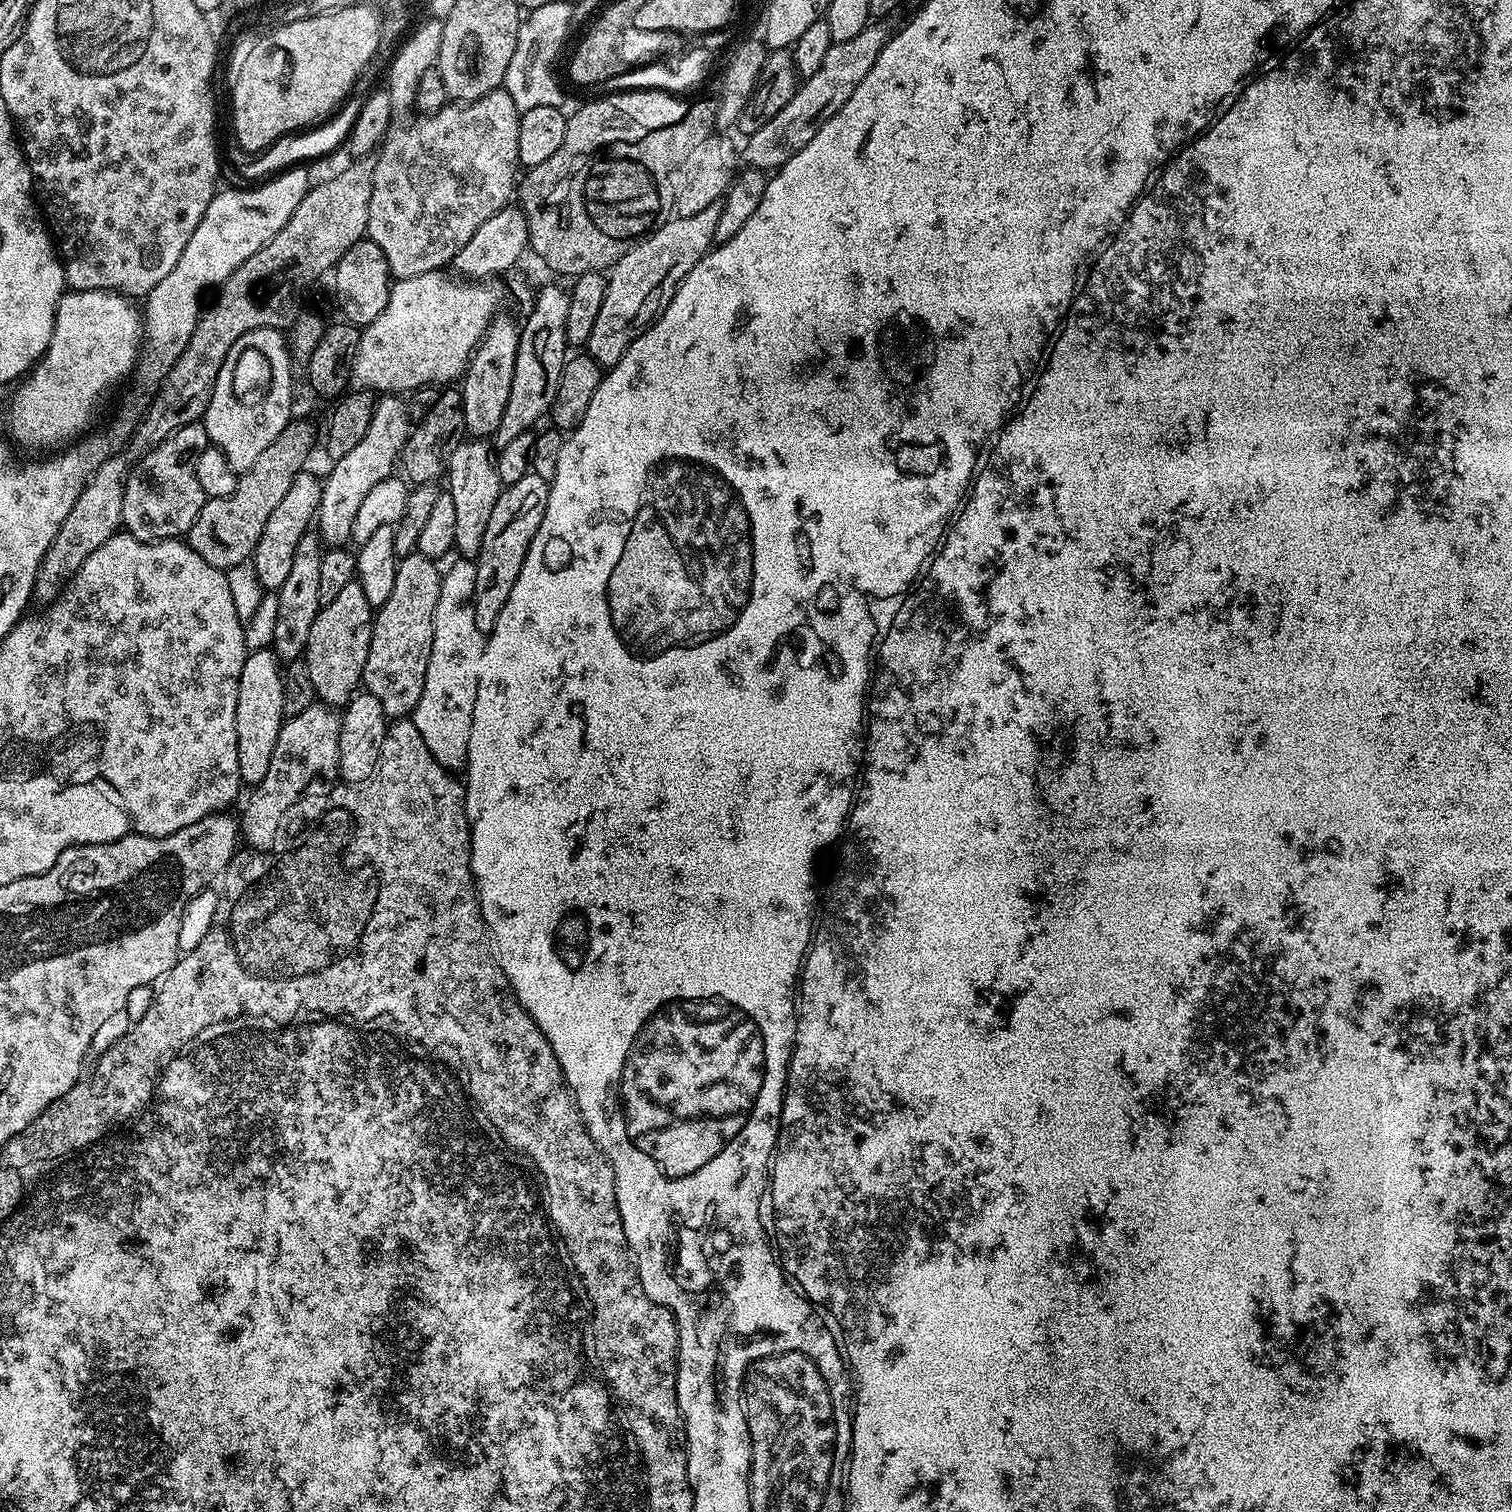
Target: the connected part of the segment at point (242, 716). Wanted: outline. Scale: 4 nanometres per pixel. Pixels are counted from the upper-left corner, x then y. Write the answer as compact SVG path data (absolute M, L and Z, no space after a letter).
M264 646L249 651L238 678L238 710L236 711L236 729L238 730L238 770L245 785L260 784L269 769L273 757L274 744L279 730L284 724L284 695L282 694L281 661L277 660L271 647Z

